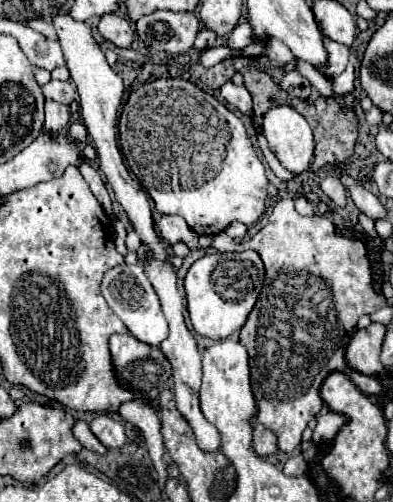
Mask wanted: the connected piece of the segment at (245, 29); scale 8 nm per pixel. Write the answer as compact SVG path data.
M243 21L243 23L239 23L239 25L233 29L233 33L229 35L229 47L231 47L231 49L243 49L243 47L247 47L247 45L251 45L251 43L265 43L265 45L267 45L265 39L255 39L255 35L251 35L251 25L249 25L249 21Z

